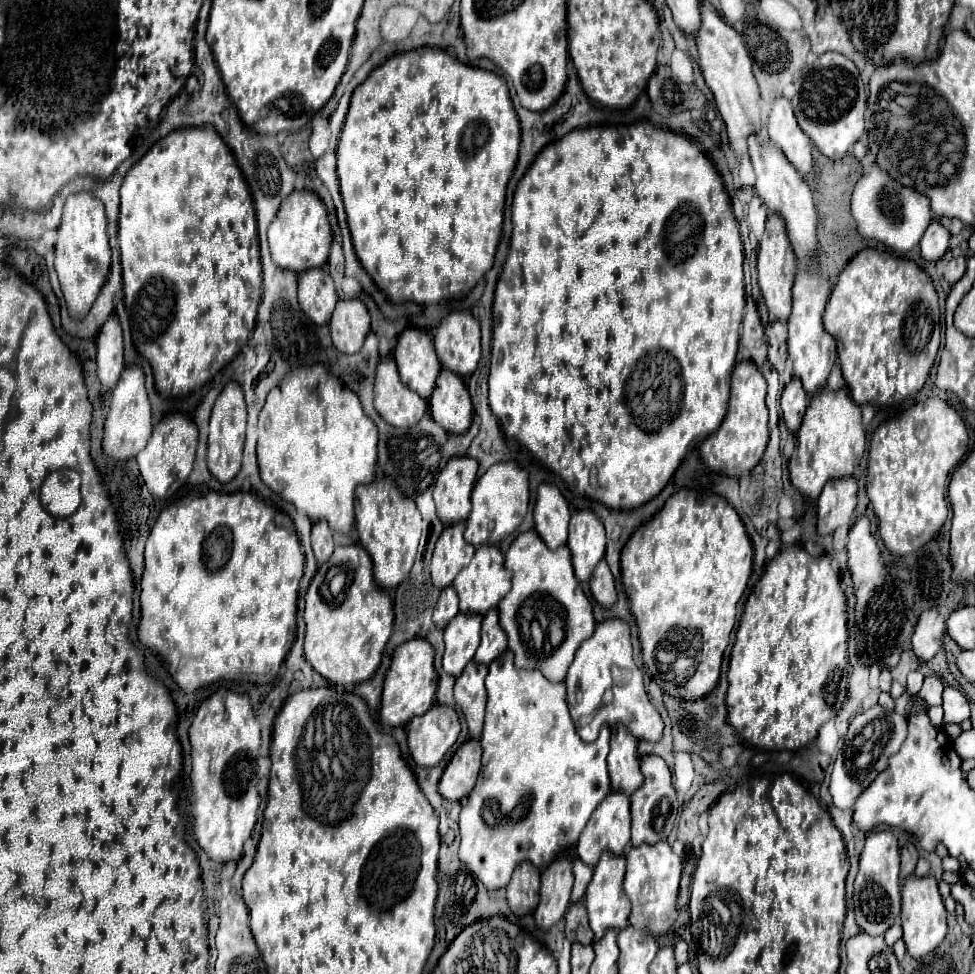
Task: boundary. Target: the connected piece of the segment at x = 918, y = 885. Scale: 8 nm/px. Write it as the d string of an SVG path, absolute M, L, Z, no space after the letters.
M934 875L904 879L902 883L902 929L904 929L904 943L912 957L924 957L934 951L946 937L946 909L942 897L938 893L938 883Z

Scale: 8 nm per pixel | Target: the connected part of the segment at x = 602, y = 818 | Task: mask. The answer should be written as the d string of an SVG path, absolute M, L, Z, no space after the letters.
M610 791L606 799L602 799L602 803L596 807L594 815L590 817L590 823L586 825L586 831L580 835L576 853L580 861L594 867L604 849L612 851L614 855L622 855L628 843L630 843L630 795L622 791Z

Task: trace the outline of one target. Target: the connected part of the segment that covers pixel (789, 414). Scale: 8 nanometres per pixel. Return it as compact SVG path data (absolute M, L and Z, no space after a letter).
M792 379L784 391L782 391L782 399L780 399L780 405L782 405L782 417L784 417L784 423L786 427L796 433L800 423L802 423L802 417L806 413L806 407L808 407L808 401L810 401L810 395L804 391L800 379Z

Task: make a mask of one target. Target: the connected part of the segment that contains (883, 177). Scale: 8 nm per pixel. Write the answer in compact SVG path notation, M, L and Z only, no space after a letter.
M872 165L870 171L856 183L852 195L852 217L856 221L860 235L868 239L876 239L900 253L906 253L912 247L916 247L920 243L924 229L932 221L930 199L908 187L902 187L876 165Z

